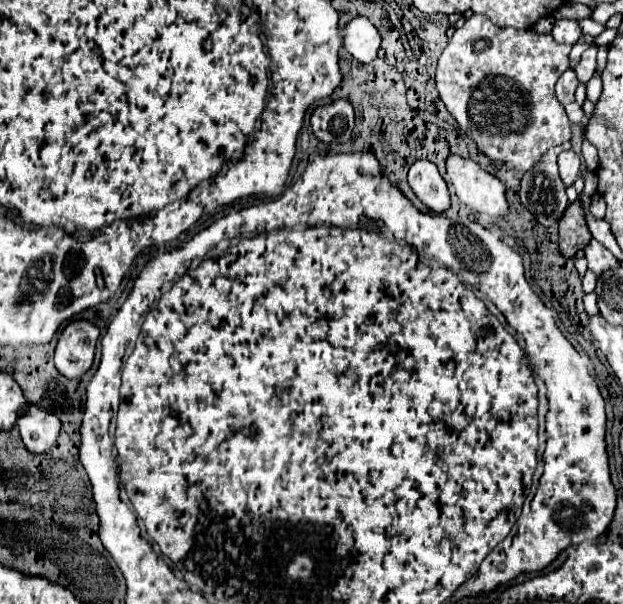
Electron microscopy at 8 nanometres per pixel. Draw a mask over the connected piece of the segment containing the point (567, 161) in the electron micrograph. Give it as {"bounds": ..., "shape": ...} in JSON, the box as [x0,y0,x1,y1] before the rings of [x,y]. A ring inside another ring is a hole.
{"bounds":[557,151,581,187],"shape":[[[563,151],[563,153],[559,153],[557,165],[559,165],[561,181],[567,187],[573,185],[577,181],[577,177],[579,177],[579,165],[581,165],[581,159],[575,155],[575,151]]]}

